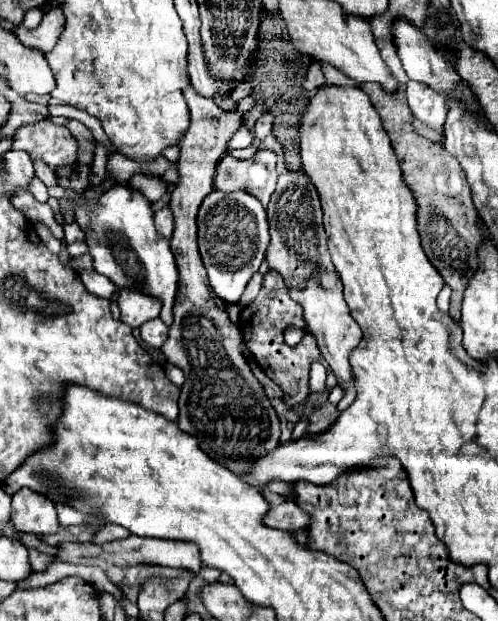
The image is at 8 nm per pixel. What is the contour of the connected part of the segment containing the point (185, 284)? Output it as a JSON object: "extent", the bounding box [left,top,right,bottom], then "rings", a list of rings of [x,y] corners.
{"extent":[161,88,279,476],"rings":[[[195,88],[185,90],[185,100],[191,110],[191,126],[181,140],[179,182],[171,194],[171,212],[175,216],[175,230],[171,248],[179,268],[179,292],[173,306],[173,324],[167,342],[161,346],[165,360],[183,370],[185,382],[179,396],[177,426],[195,436],[201,450],[217,464],[225,466],[237,476],[247,476],[257,458],[279,446],[279,418],[263,392],[263,386],[251,372],[243,358],[243,334],[237,324],[229,320],[225,302],[213,292],[203,260],[197,248],[197,212],[205,196],[213,190],[215,166],[229,152],[227,144],[243,126],[243,112],[254,105],[254,96],[241,100],[238,112],[221,110],[213,100],[197,96]]]}

